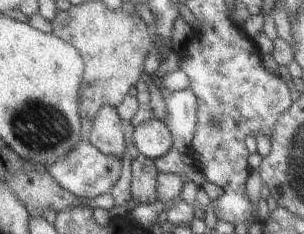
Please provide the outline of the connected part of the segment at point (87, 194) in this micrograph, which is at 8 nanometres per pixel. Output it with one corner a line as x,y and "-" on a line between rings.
85,140
76,145
66,157
48,165
46,168
51,176
65,189
71,190
72,194
77,197
94,198
102,192
109,192
112,184
118,180
118,176
120,176
120,157
118,155
105,155

